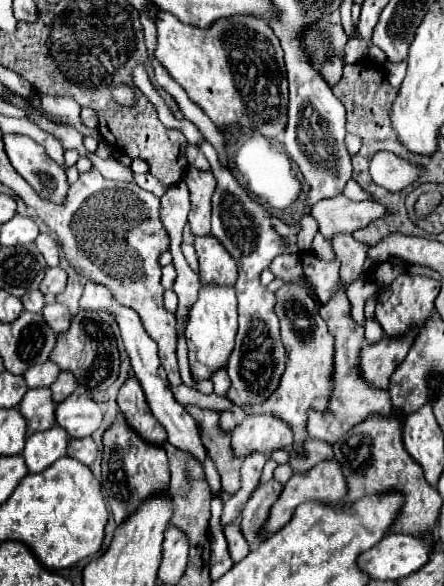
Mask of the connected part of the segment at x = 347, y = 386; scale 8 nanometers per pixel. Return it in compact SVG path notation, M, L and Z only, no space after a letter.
M343 293L335 295L327 305L321 305L321 317L329 325L331 333L335 335L335 371L333 371L333 395L329 401L329 407L325 413L309 413L309 437L313 439L323 439L327 443L339 441L343 433L351 431L351 427L359 425L359 421L365 421L369 415L379 413L379 415L391 415L393 405L389 399L389 393L383 389L371 387L359 373L359 353L361 353L361 343L363 343L363 329L351 319L351 303Z

